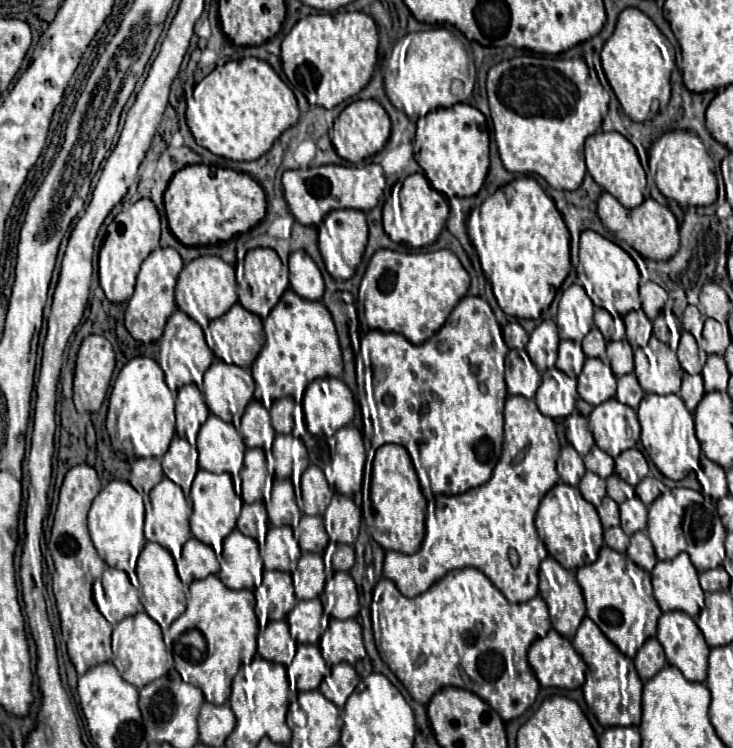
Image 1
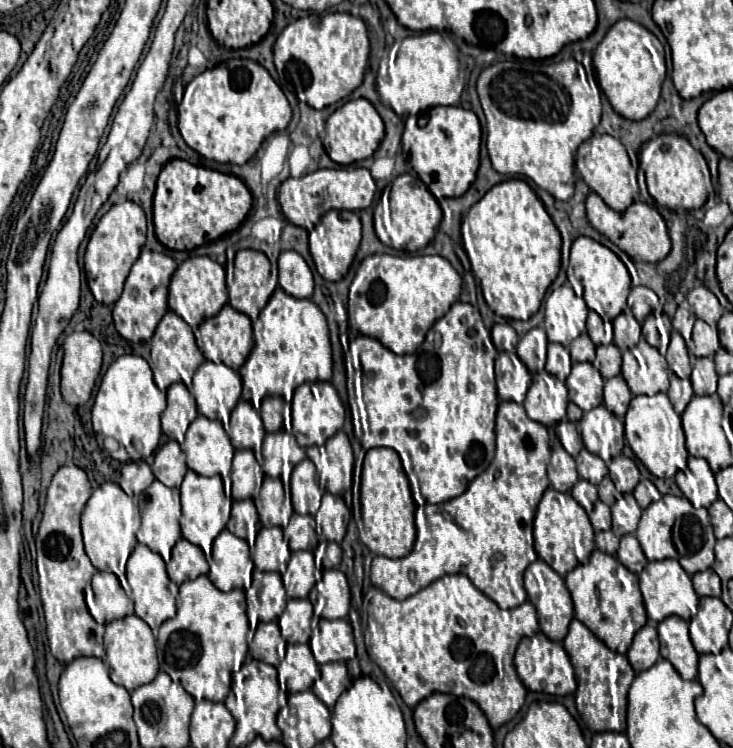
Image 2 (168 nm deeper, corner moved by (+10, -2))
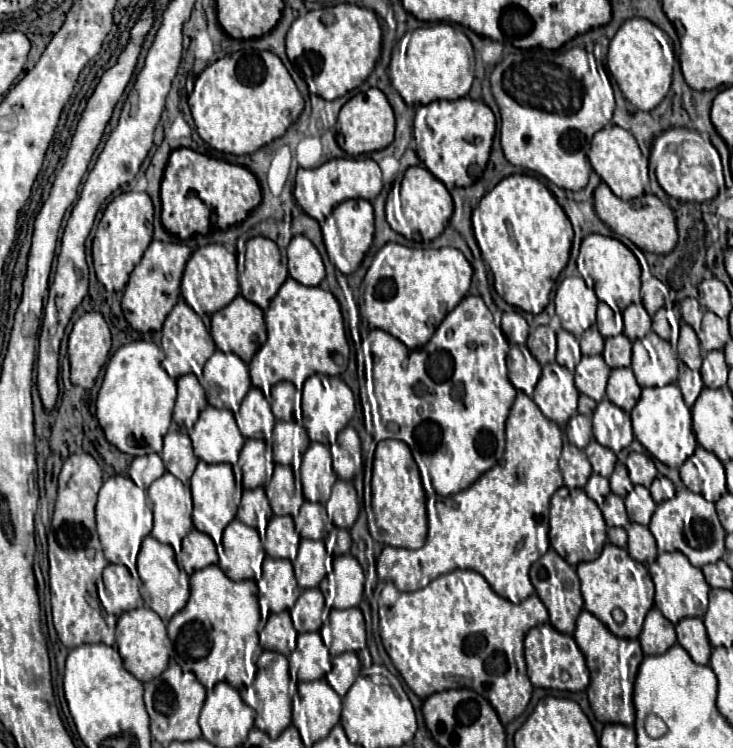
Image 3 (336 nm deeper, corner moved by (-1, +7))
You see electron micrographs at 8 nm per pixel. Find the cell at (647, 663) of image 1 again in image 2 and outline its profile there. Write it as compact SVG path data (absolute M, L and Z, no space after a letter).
M646 624L640 632L636 632L636 638L634 638L632 646L628 648L626 656L628 656L628 662L634 668L634 672L644 672L652 664L658 662L658 658L660 658L658 634L652 624Z

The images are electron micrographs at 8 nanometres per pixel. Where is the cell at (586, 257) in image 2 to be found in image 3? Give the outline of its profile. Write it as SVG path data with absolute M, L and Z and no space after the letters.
M587 235L581 243L576 264L586 285L594 289L599 301L607 303L615 315L621 315L632 303L642 301L639 261L621 241L605 235Z

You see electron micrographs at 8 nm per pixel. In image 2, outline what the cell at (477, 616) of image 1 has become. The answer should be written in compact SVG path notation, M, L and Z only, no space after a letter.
M446 574L402 602L386 596L380 588L372 586L363 597L362 607L367 617L364 637L368 655L388 676L392 686L410 708L414 708L420 700L434 692L464 696L474 700L484 710L494 730L512 720L522 708L526 686L516 674L514 652L524 636L538 632L538 616L530 602L502 612L494 600L490 600L470 582L468 576Z

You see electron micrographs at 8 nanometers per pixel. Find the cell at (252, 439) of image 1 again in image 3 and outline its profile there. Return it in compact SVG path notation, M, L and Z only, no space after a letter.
M257 387L249 389L236 419L238 428L247 439L267 439L275 425L271 407L263 397L263 391Z

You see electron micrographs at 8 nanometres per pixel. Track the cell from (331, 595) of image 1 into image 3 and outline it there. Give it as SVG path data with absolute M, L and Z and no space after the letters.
M353 555L333 559L333 571L320 583L325 606L330 609L357 607L363 597L363 569Z

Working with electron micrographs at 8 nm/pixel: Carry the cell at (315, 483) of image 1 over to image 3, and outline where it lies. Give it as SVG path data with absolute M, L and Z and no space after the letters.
M311 443L303 453L301 463L301 483L305 499L325 505L335 481L337 475L331 467L329 449L321 443Z

